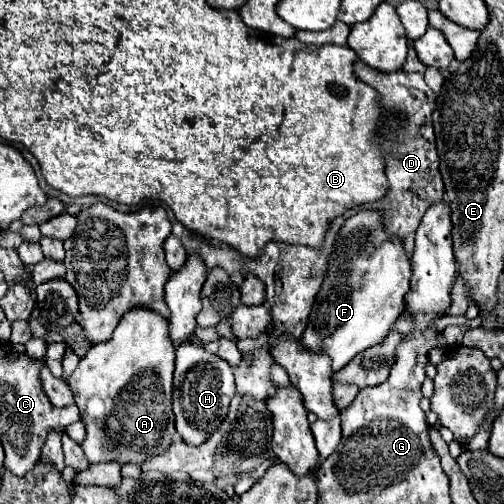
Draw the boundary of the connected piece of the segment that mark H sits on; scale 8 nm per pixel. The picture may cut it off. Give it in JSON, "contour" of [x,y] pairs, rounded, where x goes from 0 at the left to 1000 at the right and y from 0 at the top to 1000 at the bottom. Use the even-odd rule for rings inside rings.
{"contour":[[[367,679],[347,694],[347,746],[343,746],[343,817],[347,817],[347,849],[355,865],[379,881],[395,885],[419,861],[431,857],[435,841],[450,829],[454,798],[466,786],[466,754],[458,726],[415,702],[403,687],[387,687]]]}

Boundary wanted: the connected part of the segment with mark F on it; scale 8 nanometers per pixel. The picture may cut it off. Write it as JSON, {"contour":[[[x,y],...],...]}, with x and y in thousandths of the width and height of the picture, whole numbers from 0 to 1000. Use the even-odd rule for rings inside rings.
{"contour":[[[720,417],[708,429],[688,433],[673,460],[673,476],[665,480],[649,552],[601,659],[601,690],[649,702],[661,738],[688,726],[712,698],[756,683],[772,663],[776,643],[800,619],[812,556],[815,524],[800,480],[760,456],[756,421]]]}

